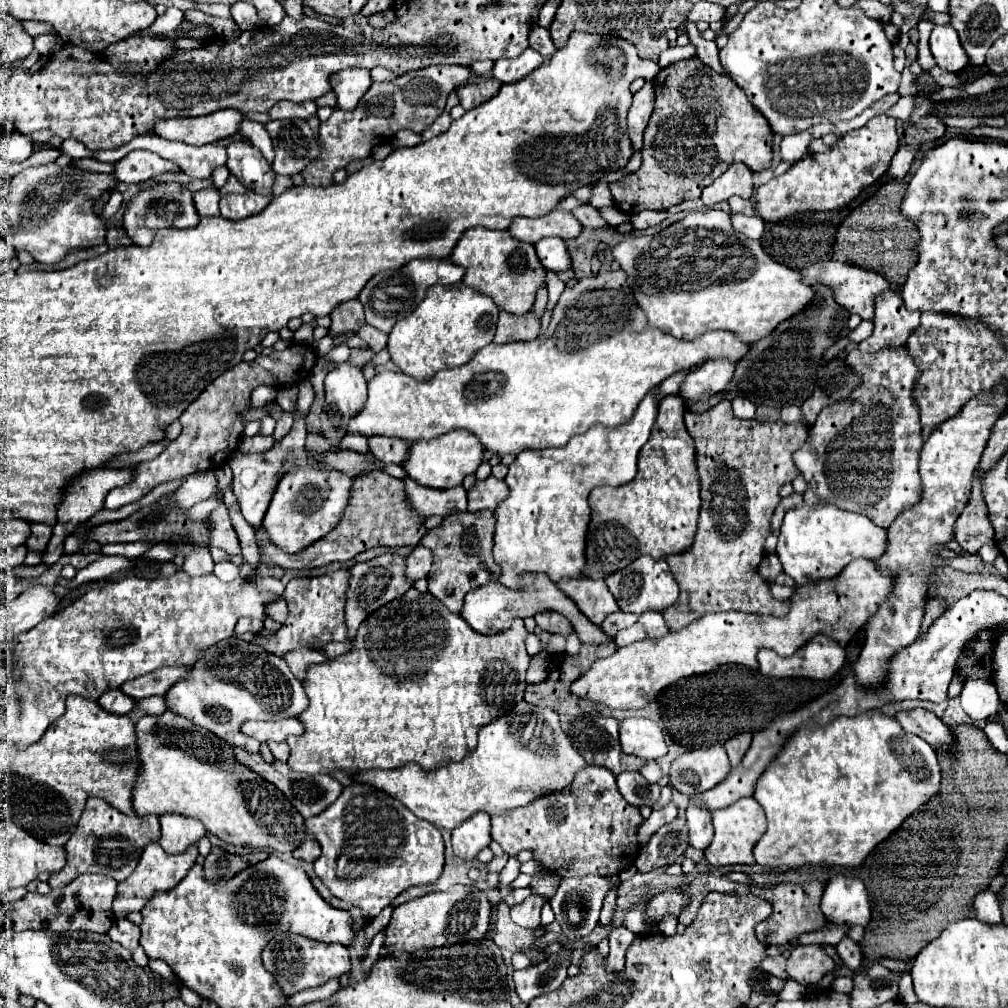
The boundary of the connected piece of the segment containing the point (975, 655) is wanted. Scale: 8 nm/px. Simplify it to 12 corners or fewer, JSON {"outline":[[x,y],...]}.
{"outline":[[1000,628],[968,640],[956,662],[964,680],[992,676],[992,650]]}

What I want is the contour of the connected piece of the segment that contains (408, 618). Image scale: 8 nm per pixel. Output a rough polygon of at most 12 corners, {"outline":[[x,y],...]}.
{"outline":[[410,588],[308,670],[294,772],[476,748],[524,700],[516,620]]}

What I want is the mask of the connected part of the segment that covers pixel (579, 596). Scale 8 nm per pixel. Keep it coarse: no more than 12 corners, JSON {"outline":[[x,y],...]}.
{"outline":[[604,580],[558,582],[598,626],[620,610]]}

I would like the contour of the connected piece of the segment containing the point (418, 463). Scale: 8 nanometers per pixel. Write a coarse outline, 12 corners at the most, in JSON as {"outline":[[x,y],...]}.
{"outline":[[466,430],[410,444],[402,466],[422,486],[454,488],[484,462]]}

